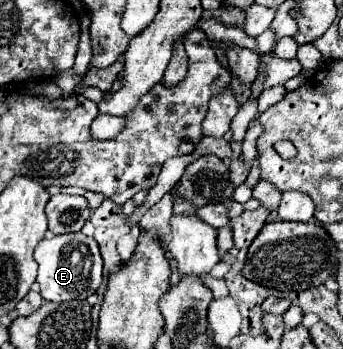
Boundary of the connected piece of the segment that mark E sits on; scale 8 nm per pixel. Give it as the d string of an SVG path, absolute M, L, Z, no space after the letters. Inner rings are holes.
M82 233L52 235L38 243L34 251L38 267L36 283L40 285L40 295L52 303L64 303L72 299L88 299L102 285L102 257L98 243Z

